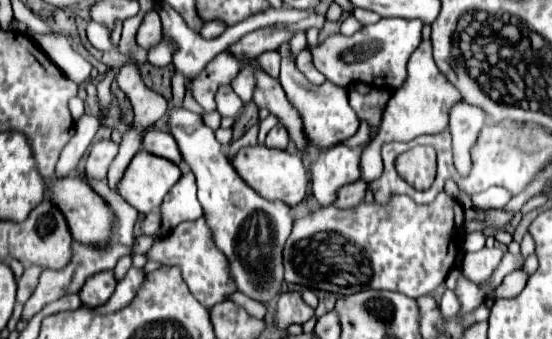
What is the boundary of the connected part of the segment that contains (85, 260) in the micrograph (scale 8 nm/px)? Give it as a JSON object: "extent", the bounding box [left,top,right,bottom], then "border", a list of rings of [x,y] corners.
{"extent":[23,228,132,320],"border":[[[111,228],[111,240],[105,246],[87,246],[83,242],[73,242],[71,250],[73,256],[69,260],[69,264],[61,270],[43,270],[39,276],[39,284],[35,288],[35,292],[31,294],[31,298],[27,300],[25,308],[23,308],[23,320],[31,320],[33,314],[37,314],[45,304],[49,304],[51,300],[59,300],[65,294],[75,294],[81,290],[81,286],[85,284],[85,280],[89,276],[93,276],[95,272],[103,272],[103,270],[113,270],[121,256],[132,255],[132,247],[119,244],[117,236],[115,236],[117,228]]]}

